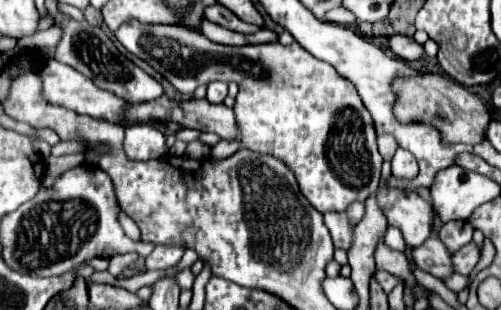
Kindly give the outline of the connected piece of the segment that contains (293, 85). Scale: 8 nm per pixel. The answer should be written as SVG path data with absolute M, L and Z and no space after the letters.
M135 19L123 23L115 31L115 37L127 51L147 61L185 95L193 95L199 85L207 85L211 81L235 81L239 85L239 93L233 110L243 147L281 159L295 173L301 193L319 213L341 213L353 201L363 203L377 191L383 157L377 151L377 137L369 111L351 81L341 77L333 67L329 67L329 63L315 59L297 41L289 47L283 47L279 41L231 47L213 43L197 29L189 29L185 25L145 25Z

